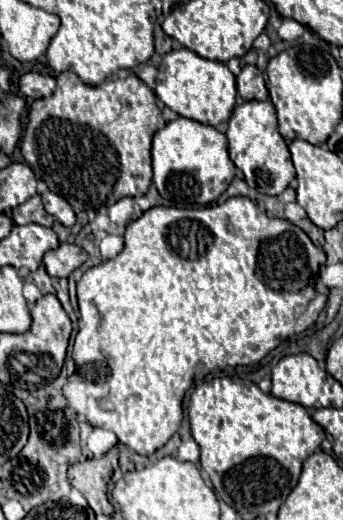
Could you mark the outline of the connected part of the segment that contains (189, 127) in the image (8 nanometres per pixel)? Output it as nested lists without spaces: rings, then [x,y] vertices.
[[[177,116],[153,136],[153,182],[165,200],[181,208],[205,206],[217,200],[233,178],[235,164],[227,154],[227,138],[217,128]]]

